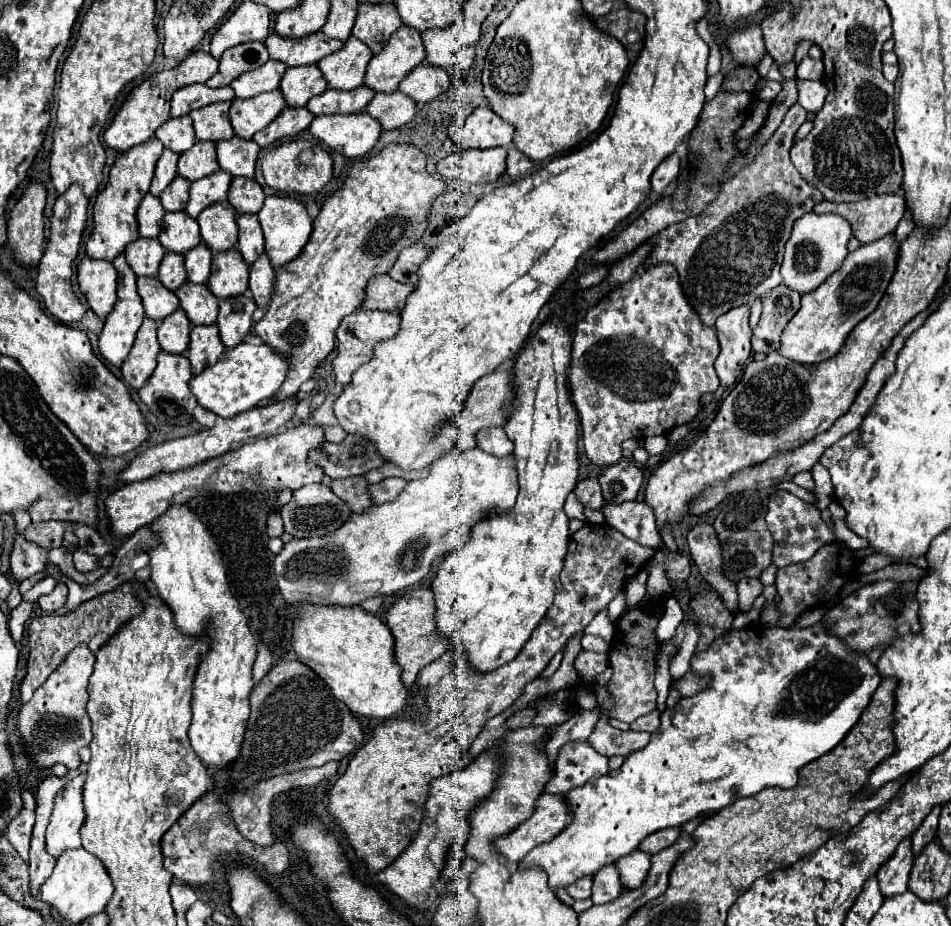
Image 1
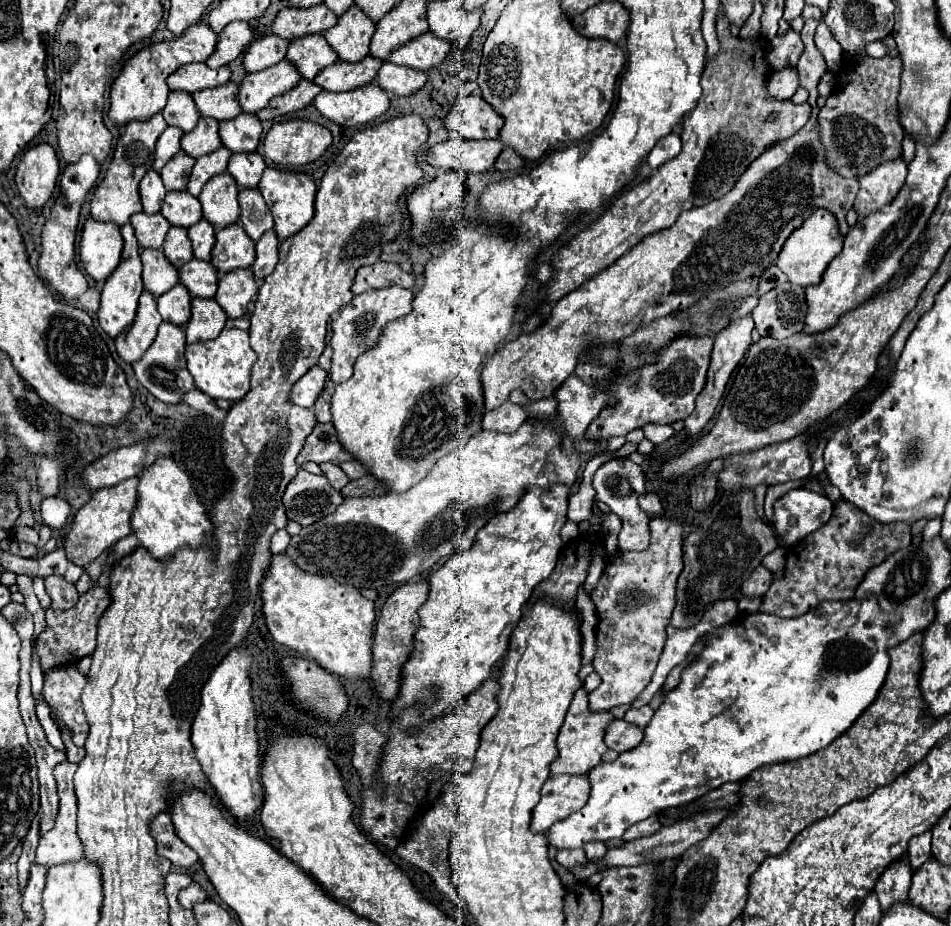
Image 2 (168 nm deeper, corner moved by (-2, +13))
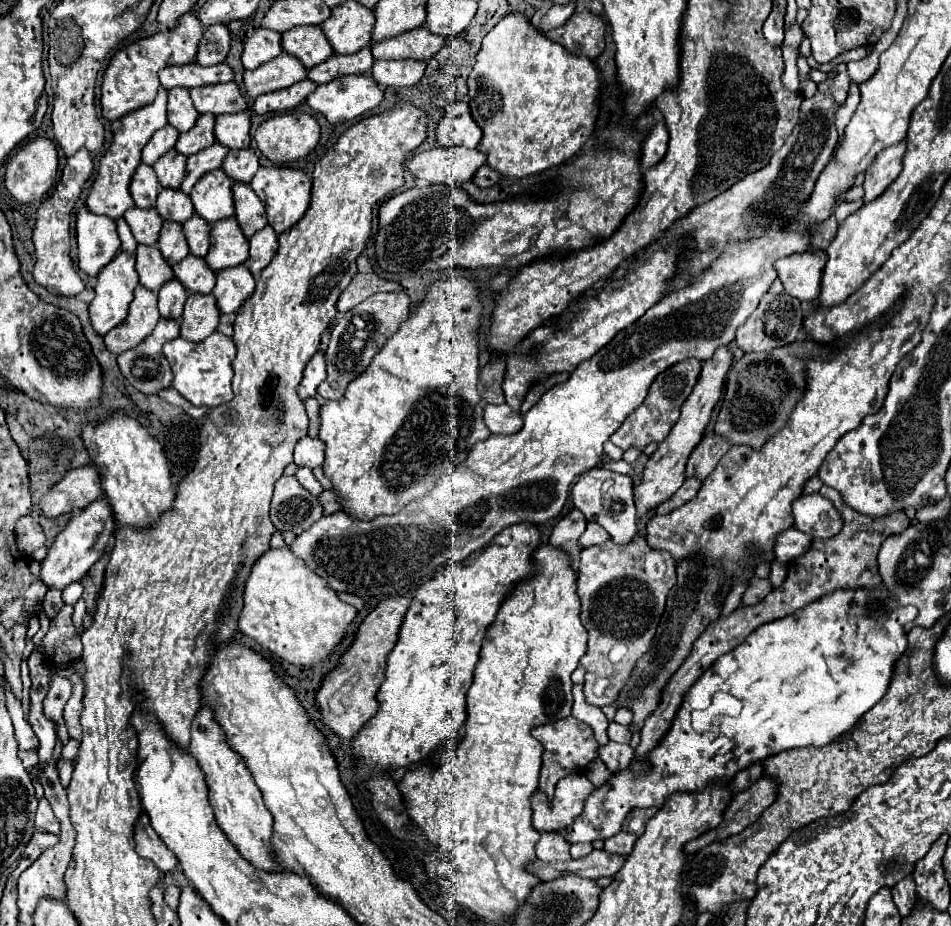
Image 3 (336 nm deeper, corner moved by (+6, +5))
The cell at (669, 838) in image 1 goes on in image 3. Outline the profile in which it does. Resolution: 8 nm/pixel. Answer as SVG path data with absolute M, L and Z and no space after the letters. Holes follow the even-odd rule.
M619 832L619 834L615 834L613 838L607 838L603 848L605 848L605 852L609 852L609 854L627 856L627 854L633 850L635 842L637 842L637 836L635 836L635 834L629 834L629 832Z

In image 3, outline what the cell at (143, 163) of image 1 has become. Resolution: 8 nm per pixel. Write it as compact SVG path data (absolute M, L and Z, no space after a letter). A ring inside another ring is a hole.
M161 86L157 98L151 104L147 104L139 110L133 110L121 118L121 128L115 132L111 146L99 160L97 178L89 188L87 206L93 214L105 214L105 216L117 220L119 216L125 214L127 208L133 206L133 198L129 194L129 182L131 182L135 168L141 162L141 150L147 144L147 140L153 136L153 132L157 128L163 128L165 124L167 124L167 90Z

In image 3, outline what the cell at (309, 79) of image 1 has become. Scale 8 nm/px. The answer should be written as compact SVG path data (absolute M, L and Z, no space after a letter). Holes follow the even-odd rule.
M295 26L283 32L281 46L285 52L297 56L305 68L313 68L333 54L333 46L329 44L321 26Z

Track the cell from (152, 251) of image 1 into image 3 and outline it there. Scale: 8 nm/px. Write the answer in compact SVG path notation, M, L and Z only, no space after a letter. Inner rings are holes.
M133 206L123 214L123 218L131 226L131 232L139 244L151 244L151 246L157 244L163 220L155 208Z

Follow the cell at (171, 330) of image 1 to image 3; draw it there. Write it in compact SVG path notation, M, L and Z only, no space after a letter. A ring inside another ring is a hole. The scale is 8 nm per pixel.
M167 280L159 288L159 312L163 318L173 318L179 320L183 312L183 304L187 300L187 290L179 280Z

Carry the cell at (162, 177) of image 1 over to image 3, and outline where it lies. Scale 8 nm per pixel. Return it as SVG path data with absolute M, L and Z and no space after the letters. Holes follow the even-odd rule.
M165 124L163 128L159 128L159 130L149 138L149 142L147 142L145 148L143 148L143 158L141 158L141 160L143 160L145 164L153 166L165 152L169 152L169 150L175 146L177 138L179 138L179 132L177 132L171 124Z

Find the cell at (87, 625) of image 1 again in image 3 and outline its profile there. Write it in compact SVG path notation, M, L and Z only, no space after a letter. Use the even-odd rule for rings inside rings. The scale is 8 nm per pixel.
M65 606L53 620L47 636L43 638L43 652L47 660L53 666L59 664L73 664L75 660L81 658L83 646L79 636L75 634L75 626L71 622L73 608Z

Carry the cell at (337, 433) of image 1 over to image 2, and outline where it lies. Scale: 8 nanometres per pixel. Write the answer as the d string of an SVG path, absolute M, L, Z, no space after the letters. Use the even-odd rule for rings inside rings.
M319 398L319 400L315 402L315 416L317 416L317 422L331 422L331 420L333 420L329 402L327 402L325 398Z

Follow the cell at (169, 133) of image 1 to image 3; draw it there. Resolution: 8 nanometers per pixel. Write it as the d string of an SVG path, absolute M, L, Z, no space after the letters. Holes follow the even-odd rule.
M171 88L169 90L167 110L169 110L167 112L169 124L175 126L179 132L187 132L197 122L197 116L199 116L187 88Z

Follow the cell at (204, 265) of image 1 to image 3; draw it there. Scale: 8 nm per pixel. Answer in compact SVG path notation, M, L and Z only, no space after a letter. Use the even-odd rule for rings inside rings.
M193 214L191 220L187 220L183 224L183 230L185 230L185 236L187 236L187 242L189 242L189 250L191 254L195 256L205 256L207 250L209 250L209 222L203 220L201 216Z

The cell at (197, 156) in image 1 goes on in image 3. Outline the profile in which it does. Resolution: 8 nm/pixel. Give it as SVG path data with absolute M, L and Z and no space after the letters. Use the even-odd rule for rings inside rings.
M201 114L195 122L195 126L187 132L183 132L175 144L175 148L185 154L191 156L203 148L209 148L211 144L215 144L215 134L213 134L213 126L215 126L215 116L211 114Z

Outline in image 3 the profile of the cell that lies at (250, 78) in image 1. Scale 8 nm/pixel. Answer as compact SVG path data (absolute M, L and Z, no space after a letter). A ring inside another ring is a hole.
M257 28L255 34L245 42L241 60L243 60L245 70L253 70L253 68L259 68L261 64L273 60L281 52L283 52L281 34L269 32L267 28Z

